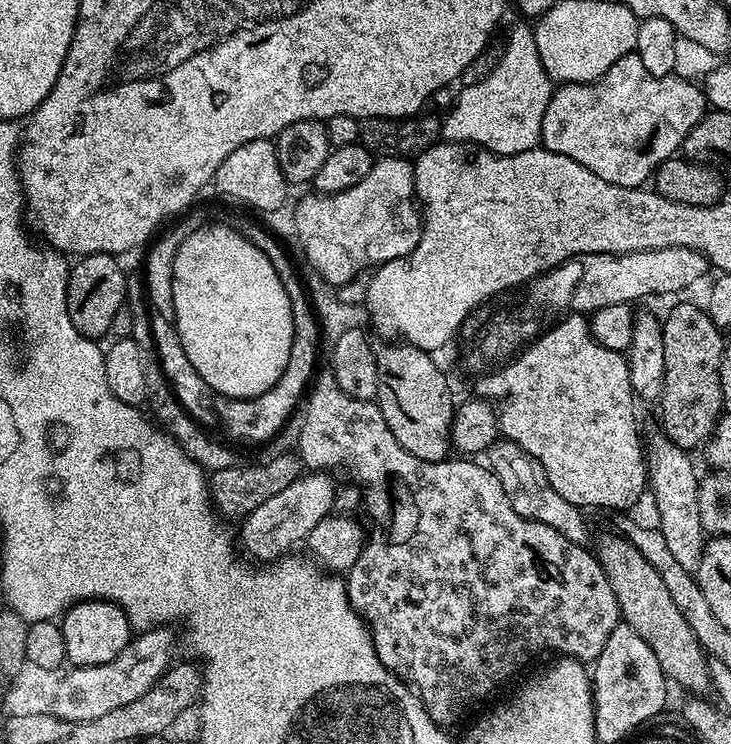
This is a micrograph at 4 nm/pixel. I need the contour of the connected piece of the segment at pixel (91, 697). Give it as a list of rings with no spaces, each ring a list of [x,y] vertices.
[[[161,626],[135,635],[123,648],[117,658],[109,663],[94,667],[73,667],[53,691],[55,702],[53,715],[57,719],[76,723],[100,718],[115,707],[124,706],[140,698],[142,694],[161,679],[171,665],[170,654],[174,648],[174,638],[169,627]]]

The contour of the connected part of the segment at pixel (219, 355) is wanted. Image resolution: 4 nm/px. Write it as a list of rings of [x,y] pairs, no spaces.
[[[205,223],[196,233],[190,234],[185,241],[178,246],[176,257],[173,260],[173,302],[175,314],[175,326],[178,330],[178,338],[182,342],[182,350],[186,358],[190,358],[190,366],[202,374],[205,385],[217,396],[229,396],[231,400],[250,400],[254,396],[261,396],[270,386],[274,386],[282,378],[282,370],[286,370],[286,362],[290,362],[290,346],[294,338],[294,318],[292,307],[286,286],[282,286],[282,278],[274,270],[270,258],[258,250],[243,231],[237,231],[228,224]]]

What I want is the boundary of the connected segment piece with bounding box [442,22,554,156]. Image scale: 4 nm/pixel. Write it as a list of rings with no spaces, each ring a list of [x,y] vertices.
[[[528,22],[520,23],[524,24],[518,25],[509,34],[508,41],[504,44],[504,53],[501,54],[500,61],[493,66],[492,73],[485,80],[470,85],[457,98],[456,109],[448,117],[443,117],[442,136],[445,141],[483,148],[485,152],[493,152],[499,156],[522,154],[541,143],[542,118],[546,114],[546,106],[552,97],[554,82],[542,66],[533,25]]]

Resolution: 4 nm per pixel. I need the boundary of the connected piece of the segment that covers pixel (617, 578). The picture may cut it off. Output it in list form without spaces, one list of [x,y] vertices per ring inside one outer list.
[[[608,532],[605,536],[598,537],[594,555],[603,566],[606,578],[614,590],[614,598],[620,607],[621,621],[628,624],[630,630],[634,630],[634,634],[638,634],[638,638],[642,638],[642,642],[646,642],[646,646],[650,646],[650,650],[654,650],[654,658],[658,658],[658,666],[662,666],[665,677],[675,687],[677,684],[678,687],[692,692],[688,694],[708,692],[712,687],[712,679],[708,673],[709,657],[698,642],[698,638],[694,638],[694,630],[690,630],[690,622],[686,622],[686,618],[682,618],[682,610],[678,610],[678,606],[674,606],[674,598],[670,598],[662,578],[658,578],[658,570],[654,570],[654,566],[650,566],[650,562],[646,562],[646,558],[642,558],[642,554],[638,554],[635,546],[622,534],[616,533],[615,536],[614,533]]]

